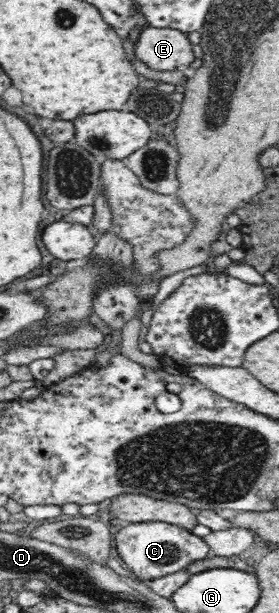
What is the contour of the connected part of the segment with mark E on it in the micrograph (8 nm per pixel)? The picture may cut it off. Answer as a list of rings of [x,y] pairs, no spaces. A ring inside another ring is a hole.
[[[145,25],[133,45],[134,56],[150,70],[182,72],[194,60],[186,33]]]

